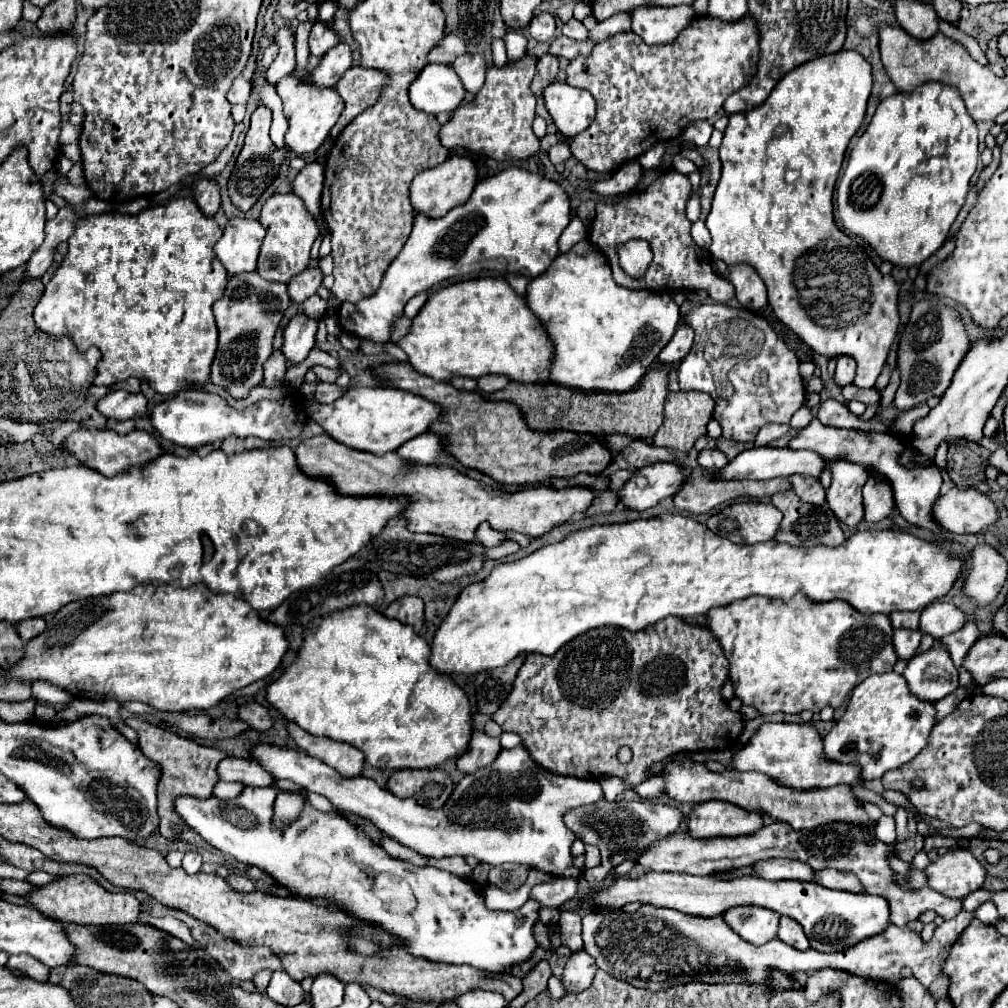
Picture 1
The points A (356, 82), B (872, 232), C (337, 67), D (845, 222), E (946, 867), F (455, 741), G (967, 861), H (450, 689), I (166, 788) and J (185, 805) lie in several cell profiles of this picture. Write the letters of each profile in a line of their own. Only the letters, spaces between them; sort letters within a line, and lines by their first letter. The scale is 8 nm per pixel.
A
B D
C
E G
F H
I
J

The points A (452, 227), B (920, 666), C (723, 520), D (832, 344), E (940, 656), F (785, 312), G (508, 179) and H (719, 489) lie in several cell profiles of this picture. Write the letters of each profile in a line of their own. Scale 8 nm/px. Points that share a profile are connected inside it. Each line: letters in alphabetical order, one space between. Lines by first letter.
A G
B E
C
D F
H

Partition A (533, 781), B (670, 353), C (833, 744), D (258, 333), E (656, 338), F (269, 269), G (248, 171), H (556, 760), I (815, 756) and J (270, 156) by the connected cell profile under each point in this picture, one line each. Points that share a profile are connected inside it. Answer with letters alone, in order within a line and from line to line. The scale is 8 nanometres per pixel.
A
B
C
D
E
F
G J
H
I

